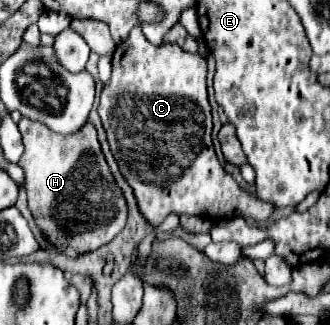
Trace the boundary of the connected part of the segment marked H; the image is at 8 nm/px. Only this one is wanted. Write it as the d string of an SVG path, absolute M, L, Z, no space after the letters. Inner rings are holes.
M23 117L19 123L25 151L19 165L25 171L25 189L33 219L49 243L65 243L81 253L95 251L115 239L127 223L127 201L115 183L101 153L91 121L79 133L61 135L39 121Z

